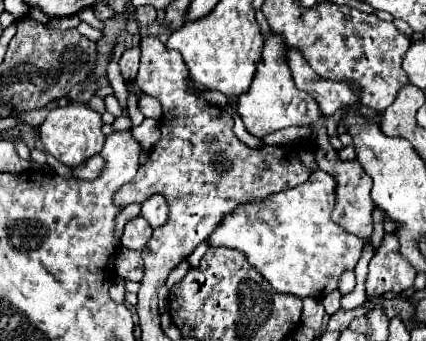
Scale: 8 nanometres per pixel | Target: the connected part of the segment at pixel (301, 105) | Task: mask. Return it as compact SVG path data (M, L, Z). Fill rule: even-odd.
M271 33L271 37L265 41L265 47L263 47L263 65L257 67L257 73L253 77L253 83L251 83L249 91L245 95L241 95L239 101L237 101L237 113L241 115L241 119L245 123L245 129L251 135L261 139L263 135L279 131L283 127L306 126L319 121L319 119L324 119L328 135L338 136L335 119L333 117L323 117L319 113L319 105L315 103L315 99L306 93L301 93L295 87L289 65L285 63L283 45L285 45L283 37Z

